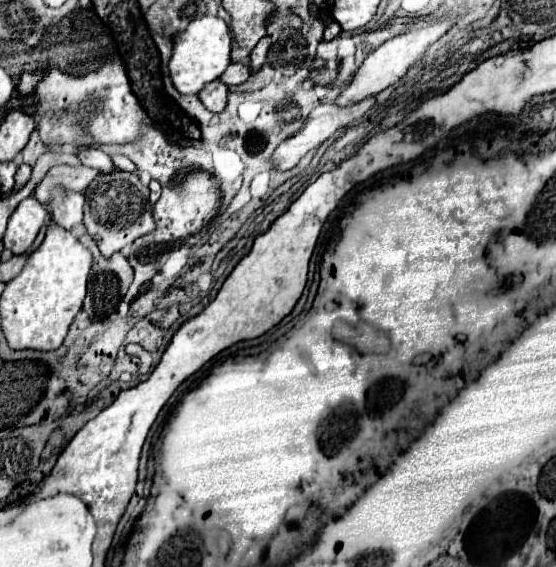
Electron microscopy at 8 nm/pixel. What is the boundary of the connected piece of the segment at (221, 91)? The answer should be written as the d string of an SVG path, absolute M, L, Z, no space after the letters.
M215 81L215 83L207 83L207 87L203 87L203 91L197 93L197 97L201 99L201 103L213 111L213 113L221 113L227 105L227 95L229 95L229 89L221 83L221 81Z

